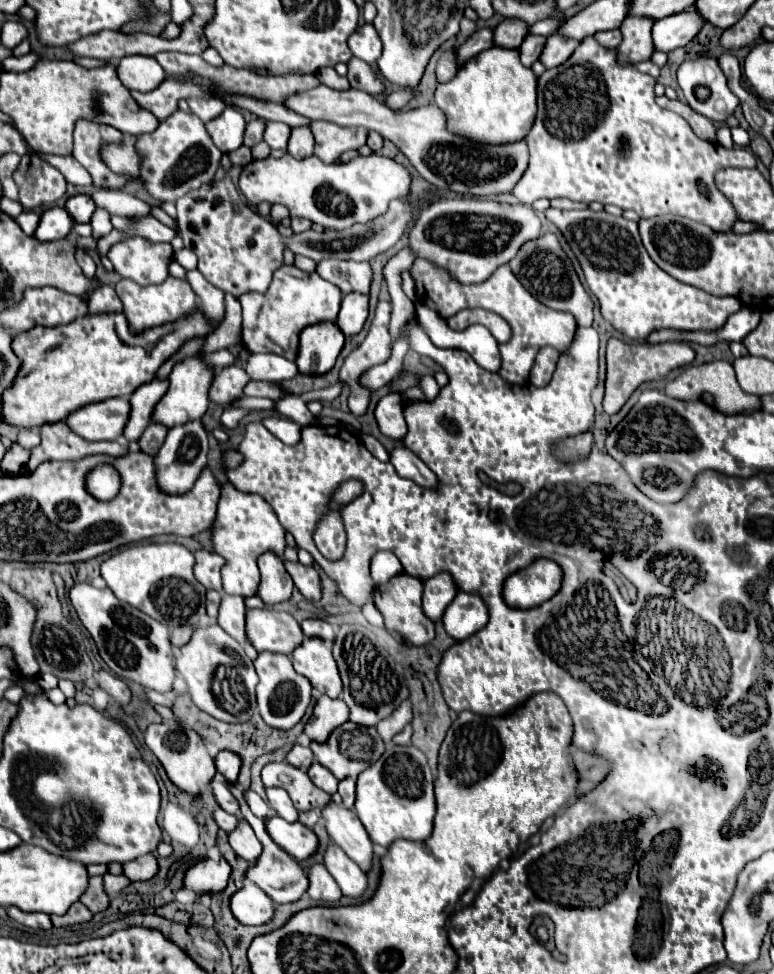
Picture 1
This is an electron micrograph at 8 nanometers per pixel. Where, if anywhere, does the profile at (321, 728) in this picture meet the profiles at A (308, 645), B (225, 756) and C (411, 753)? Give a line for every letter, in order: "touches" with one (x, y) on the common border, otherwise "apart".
A: touches (325, 695)
B: apart
C: apart

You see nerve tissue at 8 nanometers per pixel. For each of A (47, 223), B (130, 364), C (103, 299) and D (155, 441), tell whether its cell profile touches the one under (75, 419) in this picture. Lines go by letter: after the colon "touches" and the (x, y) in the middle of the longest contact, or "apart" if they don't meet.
A: apart
B: touches (95, 402)
C: apart
D: apart

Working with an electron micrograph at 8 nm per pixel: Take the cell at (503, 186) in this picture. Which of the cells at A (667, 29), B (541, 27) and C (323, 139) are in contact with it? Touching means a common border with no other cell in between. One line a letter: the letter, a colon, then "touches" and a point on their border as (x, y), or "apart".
A: apart
B: apart
C: touches (340, 125)

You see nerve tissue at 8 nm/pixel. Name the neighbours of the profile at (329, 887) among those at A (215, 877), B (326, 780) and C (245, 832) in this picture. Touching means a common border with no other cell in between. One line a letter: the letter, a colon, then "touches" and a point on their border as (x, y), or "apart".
A: apart
B: apart
C: apart

